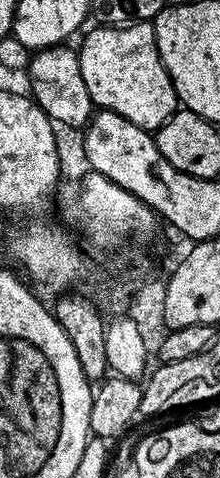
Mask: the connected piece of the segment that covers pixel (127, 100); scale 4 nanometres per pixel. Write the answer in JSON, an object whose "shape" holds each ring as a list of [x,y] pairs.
{"shape":[[[152,21],[132,24],[101,24],[79,45],[83,81],[94,103],[106,110],[127,116],[131,124],[150,132],[157,131],[178,109],[173,81],[165,71],[157,51]]]}

